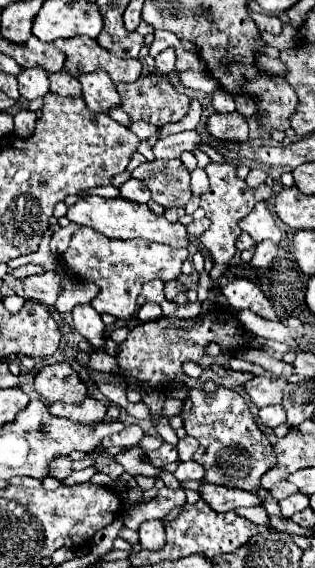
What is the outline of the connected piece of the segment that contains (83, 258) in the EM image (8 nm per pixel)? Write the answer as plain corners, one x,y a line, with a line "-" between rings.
79,227
73,233
69,249
61,255
63,263
67,263
81,279
93,281
99,287
99,295
93,299
93,307
99,313
109,313
117,319
127,321
137,309
137,295
143,283
151,279
171,281
177,279
181,273
183,261
189,257
187,249
175,249
163,243
151,243
143,239
109,239
93,229

